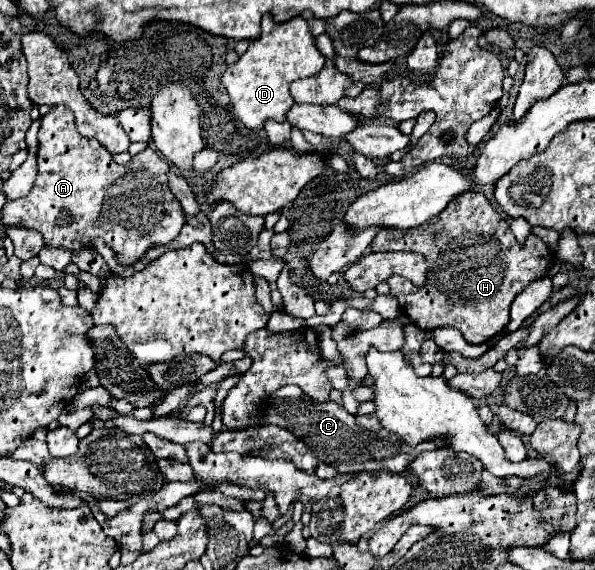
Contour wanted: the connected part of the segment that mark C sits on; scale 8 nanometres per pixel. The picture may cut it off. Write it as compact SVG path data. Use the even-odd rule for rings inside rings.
M285 385L263 401L259 409L259 425L277 425L291 431L295 437L299 437L313 449L321 463L329 463L339 473L359 473L379 469L403 471L407 469L407 463L415 455L445 447L443 439L427 439L415 447L407 447L405 443L395 441L395 437L387 433L387 429L381 429L377 433L365 431L359 425L355 425L353 415L347 413L343 405L335 401L315 401L307 397L297 385Z

